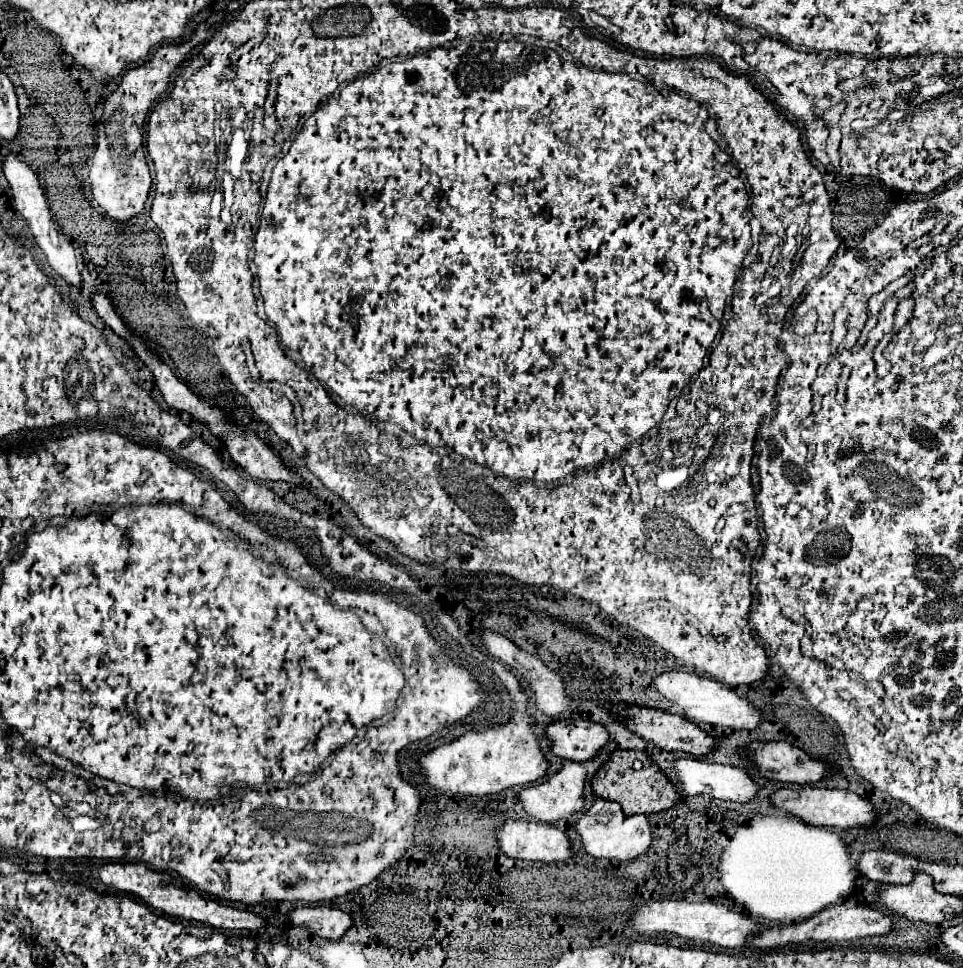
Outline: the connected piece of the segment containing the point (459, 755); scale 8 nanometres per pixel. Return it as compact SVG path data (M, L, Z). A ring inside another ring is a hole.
M498 662L496 675L503 682L505 690L513 700L513 716L509 722L485 730L471 730L463 734L461 738L447 742L427 754L419 756L419 770L425 778L427 786L441 790L441 792L453 792L453 794L467 794L467 796L485 796L495 794L511 786L525 786L535 782L545 774L549 768L547 758L541 754L537 736L531 730L531 724L535 720L529 718L525 708L525 694L519 688L517 678Z

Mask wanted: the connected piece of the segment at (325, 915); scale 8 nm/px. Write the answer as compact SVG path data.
M297 906L289 912L289 920L293 926L305 926L309 932L331 940L341 938L351 926L349 914L327 906Z

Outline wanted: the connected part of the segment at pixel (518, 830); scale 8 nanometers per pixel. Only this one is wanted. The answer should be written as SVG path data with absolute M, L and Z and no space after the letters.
M505 820L495 826L499 850L511 858L555 862L571 856L569 838L555 826L529 820Z

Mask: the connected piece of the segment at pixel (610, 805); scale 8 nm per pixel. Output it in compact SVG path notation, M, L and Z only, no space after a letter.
M597 798L593 806L587 812L583 812L583 816L575 822L575 832L581 836L583 848L595 858L633 860L651 846L651 828L647 818L643 814L625 816L617 802L603 798Z

